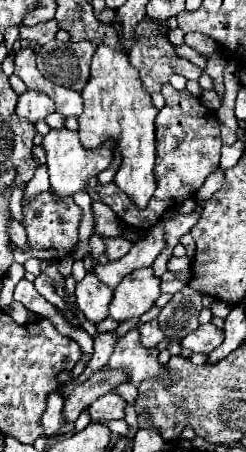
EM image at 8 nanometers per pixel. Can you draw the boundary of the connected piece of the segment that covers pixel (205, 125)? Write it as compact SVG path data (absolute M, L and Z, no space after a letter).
M169 82L163 86L161 94L165 96L165 106L159 110L155 118L157 190L153 194L153 200L149 200L145 210L137 210L115 184L105 184L105 186L95 188L99 198L105 204L109 204L111 210L127 226L139 228L139 230L153 228L163 216L163 212L179 206L187 198L193 198L195 192L205 182L205 178L219 166L219 160L221 160L221 132L219 132L219 122L217 122L215 112L205 108L199 102L199 98L189 94L189 90L179 92Z

